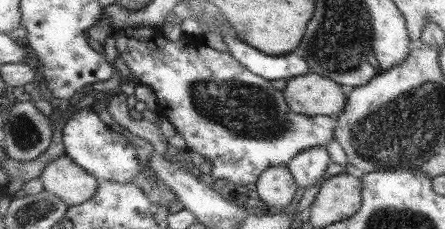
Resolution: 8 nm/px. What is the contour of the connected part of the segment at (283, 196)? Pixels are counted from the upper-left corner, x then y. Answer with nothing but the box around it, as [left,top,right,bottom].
[256,165,297,210]

